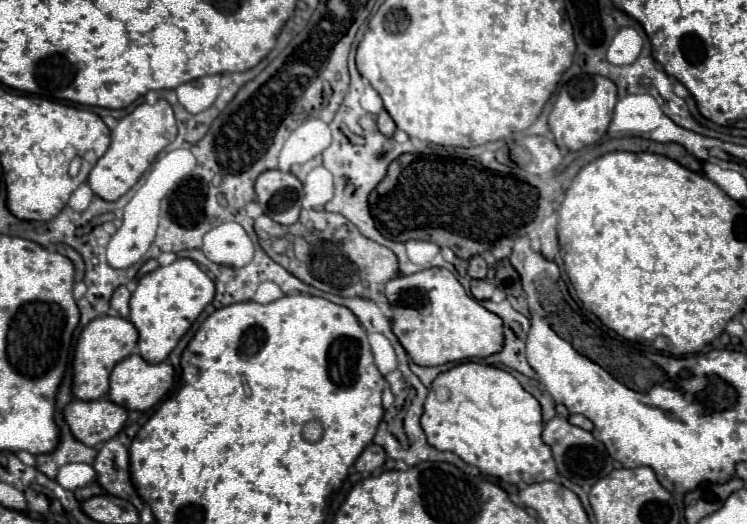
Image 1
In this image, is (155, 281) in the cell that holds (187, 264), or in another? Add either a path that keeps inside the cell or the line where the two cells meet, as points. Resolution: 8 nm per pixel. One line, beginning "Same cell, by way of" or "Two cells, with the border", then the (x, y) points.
Same cell, by way of (169, 270)

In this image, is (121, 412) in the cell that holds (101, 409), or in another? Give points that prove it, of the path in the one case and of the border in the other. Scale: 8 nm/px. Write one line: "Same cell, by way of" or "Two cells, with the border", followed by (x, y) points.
Same cell, by way of (109, 406)

